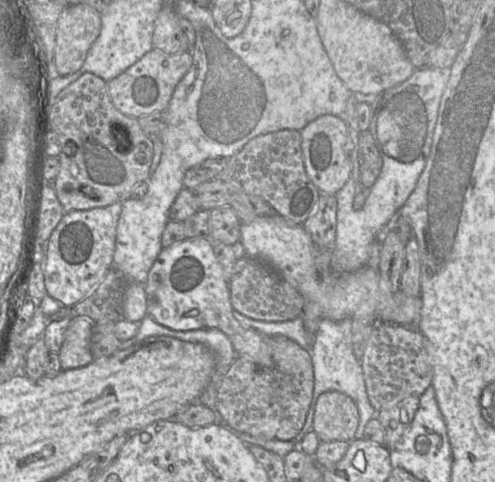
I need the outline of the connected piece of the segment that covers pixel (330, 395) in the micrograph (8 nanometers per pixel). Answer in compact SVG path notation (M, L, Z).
M327 391L317 398L312 430L320 441L351 442L355 439L358 423L358 408L348 395Z

